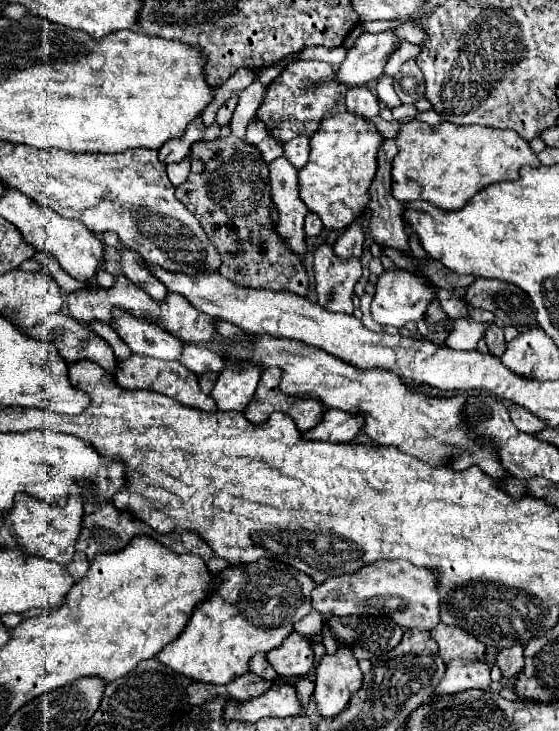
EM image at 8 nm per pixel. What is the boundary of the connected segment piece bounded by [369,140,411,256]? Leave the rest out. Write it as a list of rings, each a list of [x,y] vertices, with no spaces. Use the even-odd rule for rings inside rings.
[[[385,140],[383,146],[381,146],[381,152],[379,152],[379,168],[377,168],[377,176],[371,184],[371,204],[369,204],[369,210],[371,210],[371,220],[369,220],[369,230],[371,230],[371,236],[375,240],[375,244],[379,246],[389,246],[389,248],[395,248],[399,252],[403,252],[405,256],[411,256],[411,248],[409,248],[409,234],[405,230],[405,224],[401,220],[401,202],[399,200],[393,200],[393,194],[391,194],[391,162],[393,162],[393,156],[397,154],[397,146],[395,146],[395,140]]]

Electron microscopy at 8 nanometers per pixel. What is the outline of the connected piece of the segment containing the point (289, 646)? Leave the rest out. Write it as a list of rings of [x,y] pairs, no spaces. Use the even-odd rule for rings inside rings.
[[[291,632],[279,648],[267,654],[267,660],[277,670],[279,676],[293,678],[309,674],[315,666],[315,654],[311,644],[299,632]]]

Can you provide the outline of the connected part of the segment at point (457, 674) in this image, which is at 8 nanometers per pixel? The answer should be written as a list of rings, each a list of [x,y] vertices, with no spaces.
[[[451,660],[447,664],[447,672],[439,686],[433,690],[431,700],[437,696],[447,696],[447,694],[459,694],[469,688],[479,688],[487,690],[491,684],[489,676],[489,664],[483,660]]]

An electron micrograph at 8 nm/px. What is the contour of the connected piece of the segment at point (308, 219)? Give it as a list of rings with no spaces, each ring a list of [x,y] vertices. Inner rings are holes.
[[[309,212],[309,214],[305,216],[305,232],[307,232],[307,236],[309,236],[309,238],[311,238],[311,236],[319,236],[319,234],[321,234],[321,228],[323,228],[323,224],[321,224],[321,220],[317,218],[317,214]]]

